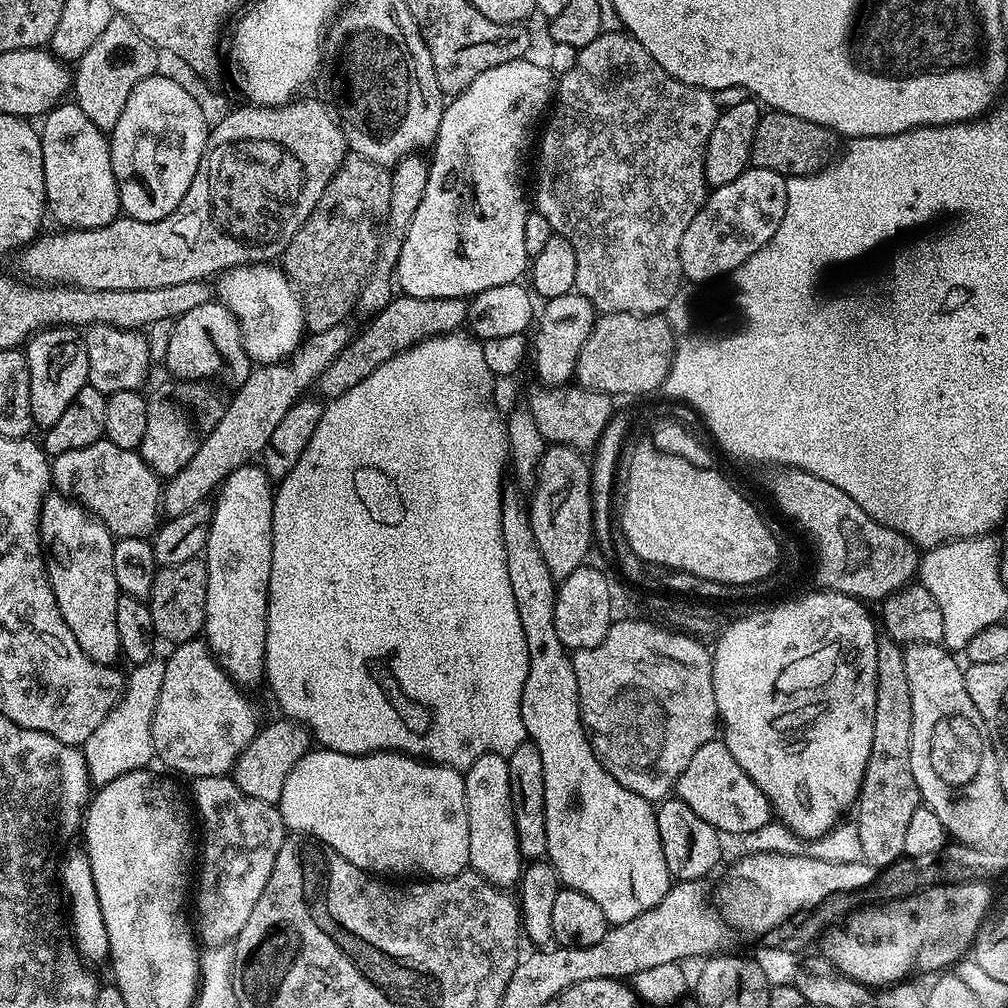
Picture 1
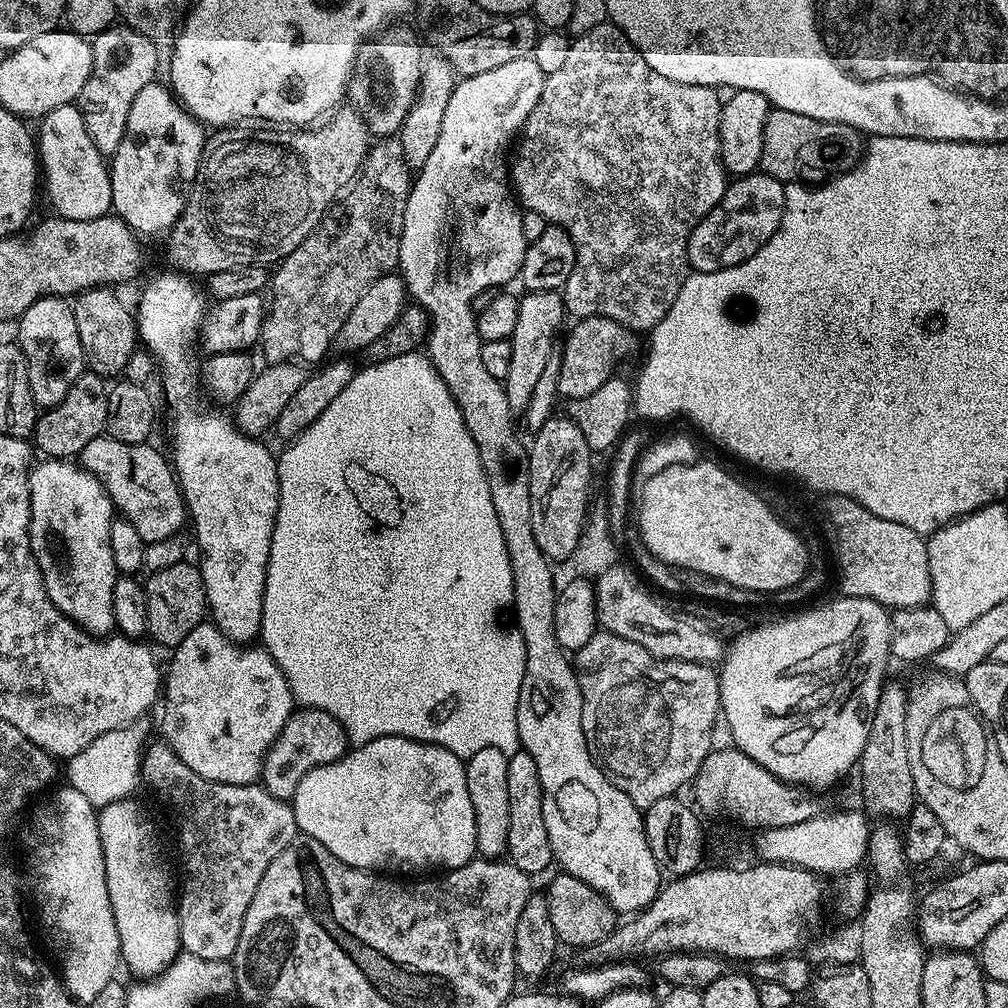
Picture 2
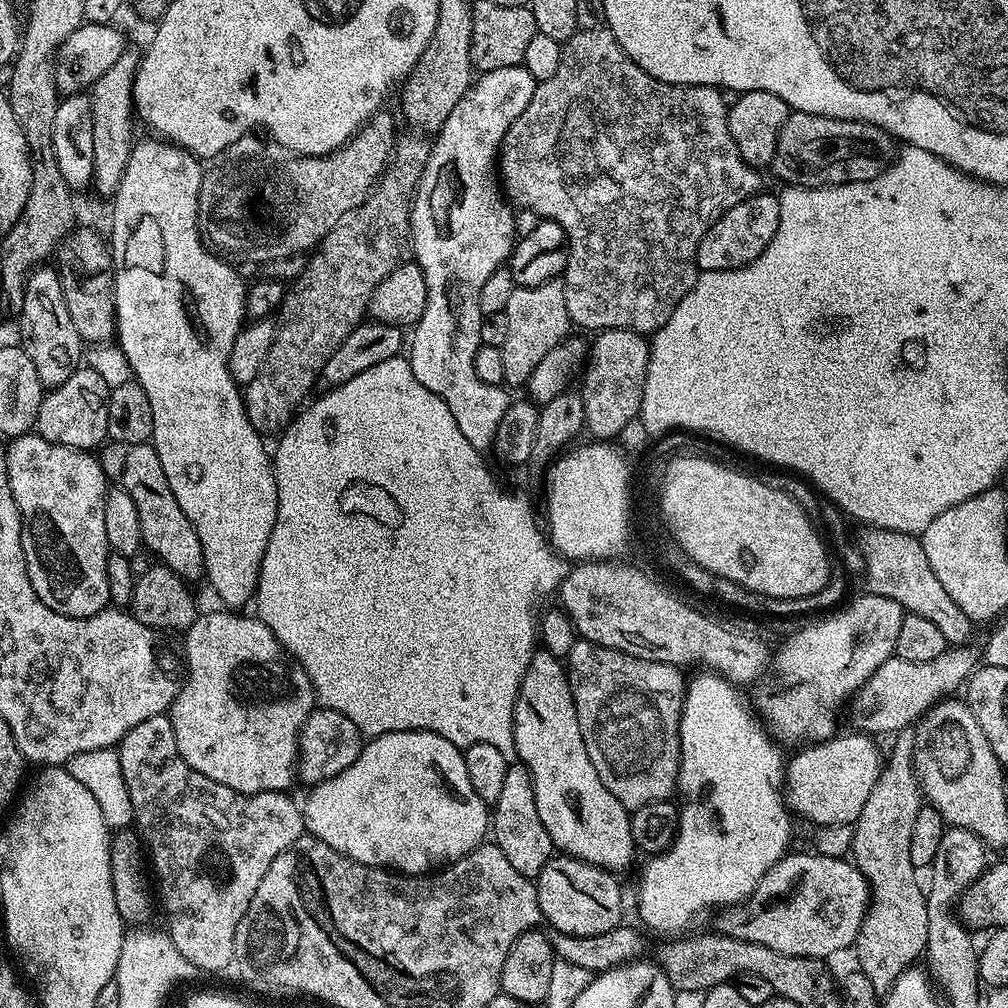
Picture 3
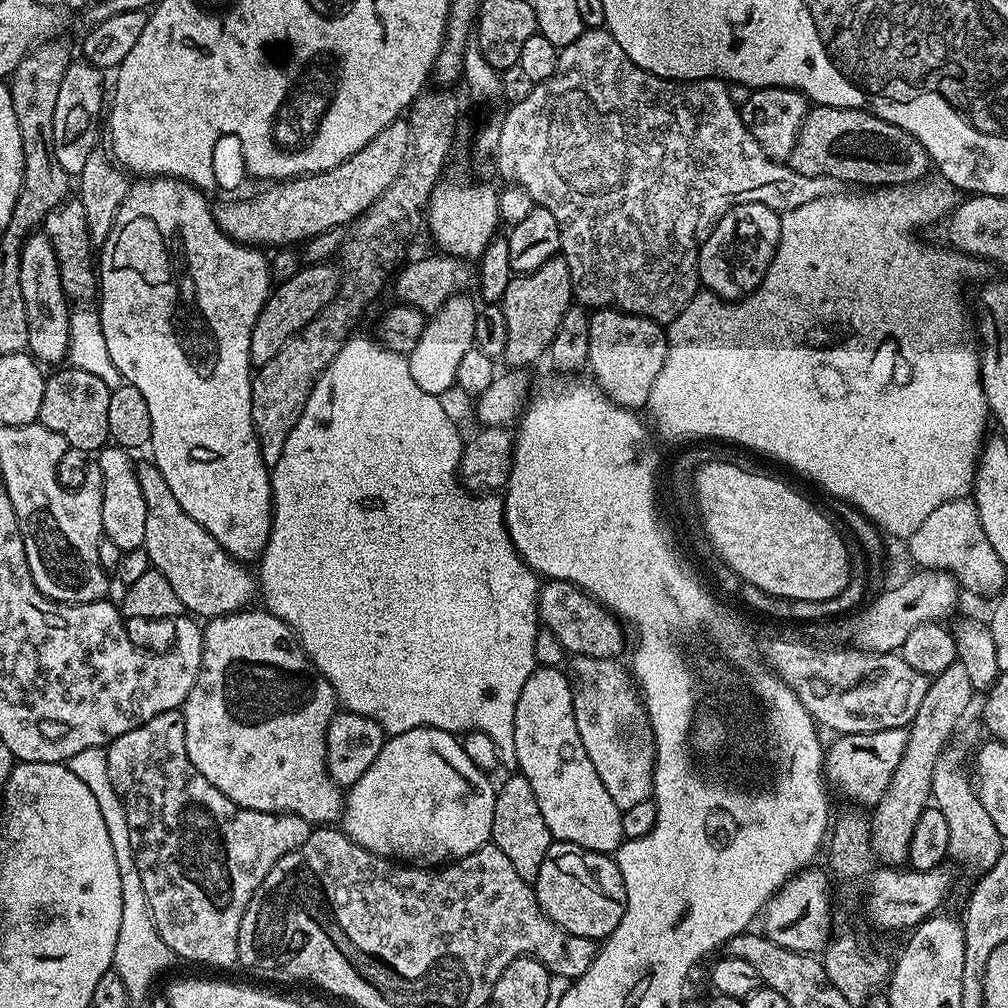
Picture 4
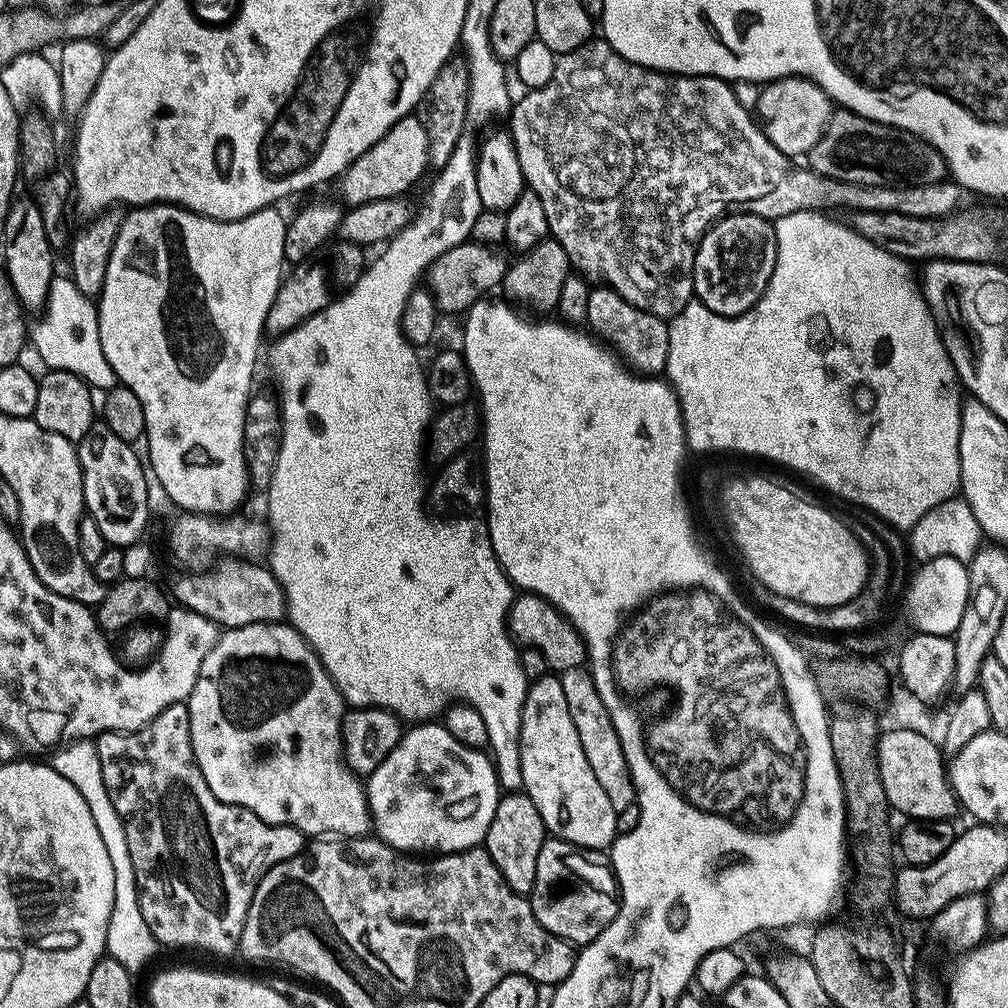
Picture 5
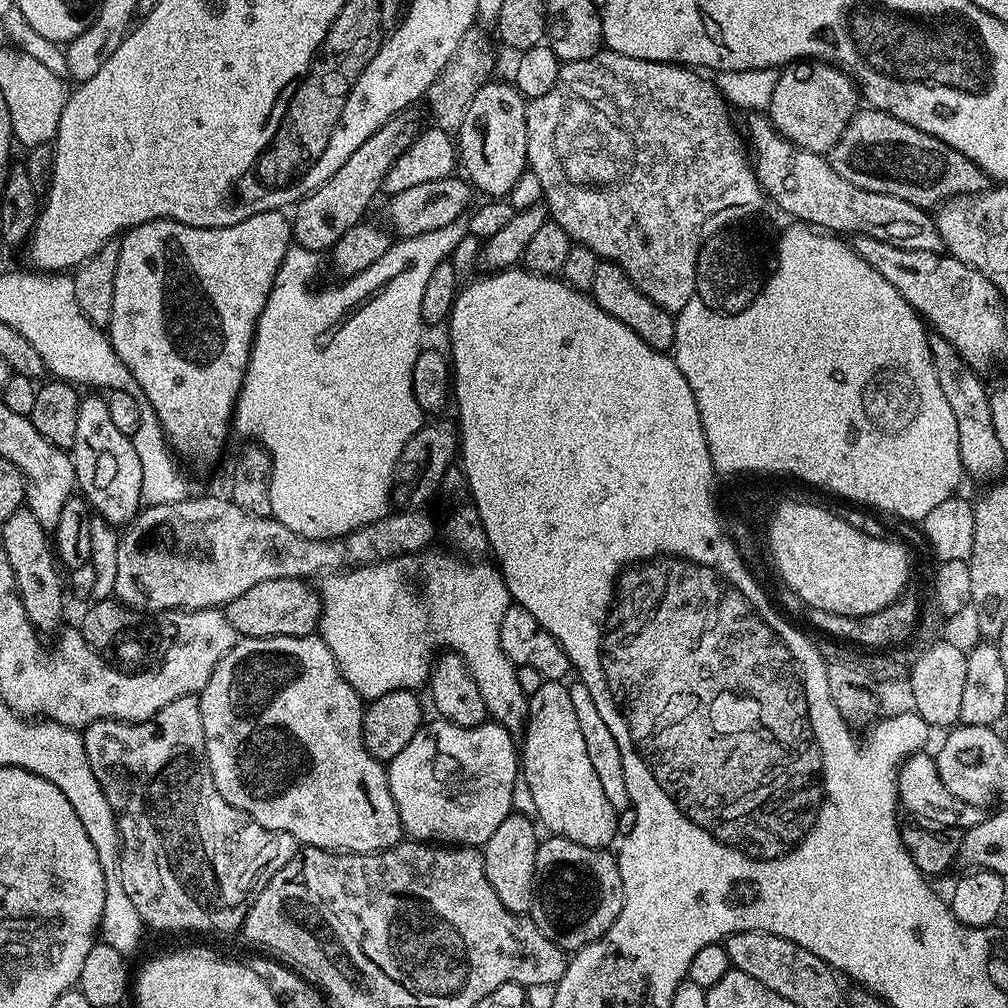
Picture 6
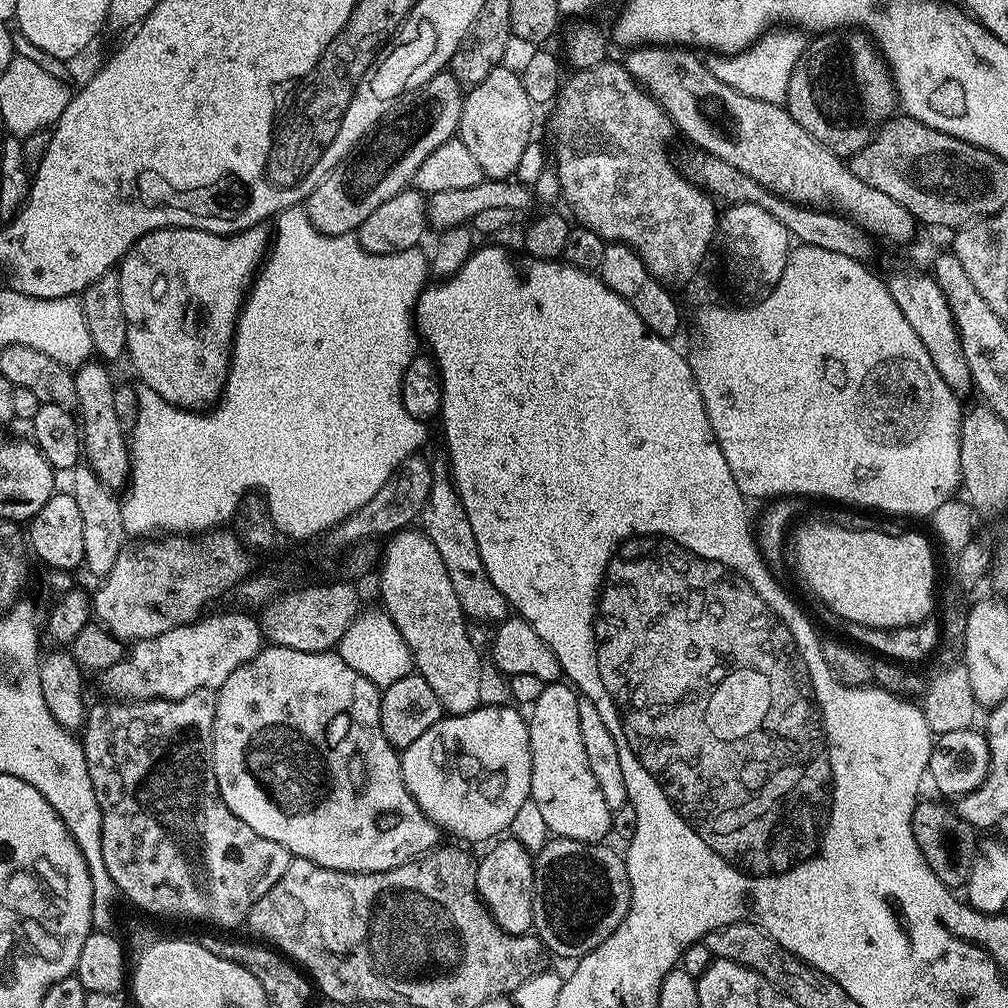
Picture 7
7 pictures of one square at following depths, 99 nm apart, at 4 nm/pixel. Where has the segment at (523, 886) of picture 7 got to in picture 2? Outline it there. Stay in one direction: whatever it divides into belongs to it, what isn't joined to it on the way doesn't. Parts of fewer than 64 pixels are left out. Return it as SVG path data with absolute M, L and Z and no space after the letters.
M521 750L508 758L506 787L510 797L507 859L518 866L518 870L533 878L539 877L539 872L553 867L554 861L550 850L550 834L546 834L546 822L542 818L542 778L538 778L538 765L528 752Z

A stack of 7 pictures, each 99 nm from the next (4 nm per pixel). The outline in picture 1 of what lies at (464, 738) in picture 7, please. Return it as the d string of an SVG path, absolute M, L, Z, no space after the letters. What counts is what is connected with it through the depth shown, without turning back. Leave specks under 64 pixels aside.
M317 747L309 750L303 758L290 770L290 778L286 778L286 786L282 786L282 798L279 805L284 819L284 827L289 833L312 836L330 846L346 862L358 866L364 872L379 874L384 878L427 878L429 880L445 880L456 876L468 868L470 858L470 826L466 822L466 790L463 775L457 769L448 768L445 764L433 764L405 752L371 752L365 756L351 756L331 752L329 748Z

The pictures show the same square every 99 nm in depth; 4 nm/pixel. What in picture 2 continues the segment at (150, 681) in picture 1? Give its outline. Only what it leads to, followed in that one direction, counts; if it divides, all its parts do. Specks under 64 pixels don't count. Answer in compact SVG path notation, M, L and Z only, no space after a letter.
M147 719L135 720L125 728L110 730L110 734L102 734L94 738L86 750L67 757L67 783L77 788L98 810L110 806L110 802L129 799L133 795L140 779L140 757L149 743Z

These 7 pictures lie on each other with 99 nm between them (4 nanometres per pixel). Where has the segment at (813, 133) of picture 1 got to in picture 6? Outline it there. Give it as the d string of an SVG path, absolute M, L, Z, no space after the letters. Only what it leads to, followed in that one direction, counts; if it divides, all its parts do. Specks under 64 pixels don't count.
M871 106L861 107L850 118L826 159L846 182L854 182L862 190L902 198L925 210L935 209L952 196L982 192L990 184L990 177L977 164L946 142Z

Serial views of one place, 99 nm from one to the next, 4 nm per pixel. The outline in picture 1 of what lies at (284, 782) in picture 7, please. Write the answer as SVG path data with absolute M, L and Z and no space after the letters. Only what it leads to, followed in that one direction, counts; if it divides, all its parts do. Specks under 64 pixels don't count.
M203 639L188 640L171 651L164 660L166 674L152 723L155 759L187 778L228 776L236 759L260 731L260 712L244 693L247 691L228 679Z

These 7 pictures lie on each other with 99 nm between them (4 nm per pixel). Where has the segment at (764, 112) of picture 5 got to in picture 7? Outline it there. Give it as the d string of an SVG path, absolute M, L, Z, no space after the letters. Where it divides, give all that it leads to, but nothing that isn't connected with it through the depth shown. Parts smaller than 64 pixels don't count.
M833 30L817 35L815 39L816 41L814 41L813 44L811 41L811 43L805 47L804 53L798 58L798 62L790 74L786 107L789 114L794 118L794 122L798 122L798 126L802 126L802 130L809 132L814 139L818 142L822 142L830 151L836 153L837 156L841 158L851 158L853 154L858 150L862 150L871 142L872 137L876 135L881 125L897 115L898 97L896 94L896 85L892 83L892 73L889 72L887 64L884 63L883 56L873 47L874 41L867 32L863 30Z

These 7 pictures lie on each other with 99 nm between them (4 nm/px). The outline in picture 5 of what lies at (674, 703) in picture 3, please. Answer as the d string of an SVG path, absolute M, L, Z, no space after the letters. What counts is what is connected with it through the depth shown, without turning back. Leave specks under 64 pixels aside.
M575 668L559 673L562 682L562 691L566 693L566 703L570 709L570 718L574 718L574 727L578 730L578 738L582 742L582 750L586 754L586 762L590 762L590 770L598 777L598 783L602 785L602 791L606 798L610 798L610 806L614 806L616 813L626 810L626 806L636 803L636 787L632 784L632 776L628 773L628 763L624 760L624 750L620 745L620 738L610 720L610 714L606 706L602 704L602 698L598 696L598 690L591 675L584 668Z

